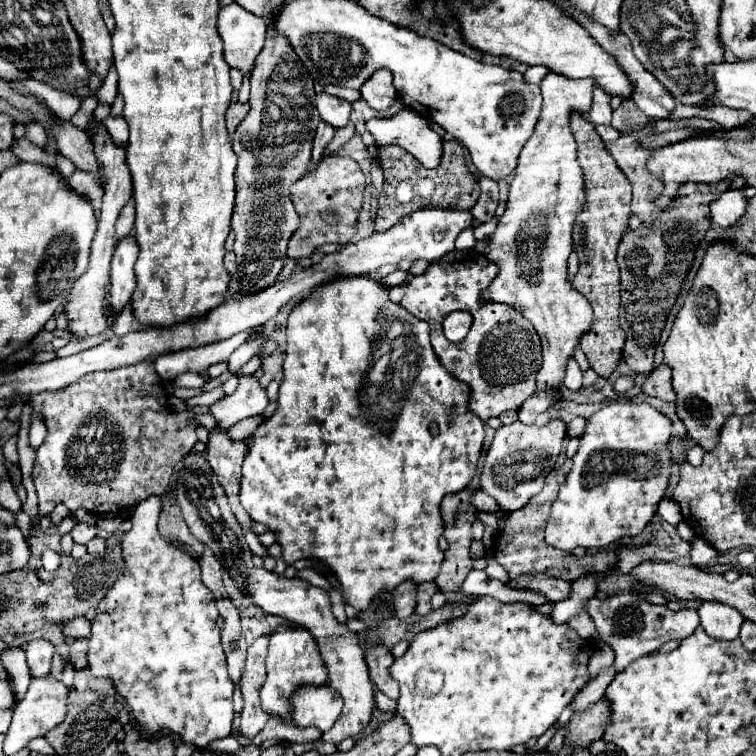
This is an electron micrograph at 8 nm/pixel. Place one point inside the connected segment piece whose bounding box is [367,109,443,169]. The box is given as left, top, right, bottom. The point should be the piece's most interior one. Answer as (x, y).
(409, 130)

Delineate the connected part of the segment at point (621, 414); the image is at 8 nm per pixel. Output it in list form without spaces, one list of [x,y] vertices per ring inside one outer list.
[[[609,403],[587,419],[579,449],[573,457],[573,467],[559,489],[559,497],[551,507],[545,527],[545,541],[561,551],[575,547],[609,547],[625,537],[639,535],[653,519],[659,501],[665,495],[671,479],[671,419],[649,403]]]

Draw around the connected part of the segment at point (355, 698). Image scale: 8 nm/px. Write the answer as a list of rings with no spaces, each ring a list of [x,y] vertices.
[[[253,567],[249,571],[247,581],[245,581],[245,591],[247,591],[247,595],[251,595],[253,605],[261,607],[269,615],[279,615],[279,617],[285,617],[297,625],[303,625],[305,629],[311,631],[311,635],[319,643],[321,657],[323,657],[323,663],[325,663],[327,673],[329,673],[327,685],[331,689],[335,689],[345,701],[337,723],[333,725],[333,729],[323,733],[319,737],[319,741],[321,743],[341,743],[347,737],[359,735],[369,725],[371,715],[375,711],[375,695],[373,695],[375,689],[373,689],[373,683],[369,679],[365,653],[357,643],[357,635],[351,633],[347,625],[337,623],[337,619],[331,613],[327,591],[313,587],[311,583],[307,583],[299,577],[287,579],[287,577],[279,577],[277,573],[271,573],[265,569],[257,569],[257,567]]]

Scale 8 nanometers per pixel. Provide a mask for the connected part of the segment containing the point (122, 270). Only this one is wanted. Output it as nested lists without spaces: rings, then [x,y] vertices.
[[[125,237],[125,241],[119,241],[111,261],[109,307],[113,317],[117,317],[123,311],[123,307],[131,301],[131,295],[135,291],[137,285],[133,273],[135,259],[137,259],[137,245],[133,245],[133,237]]]

